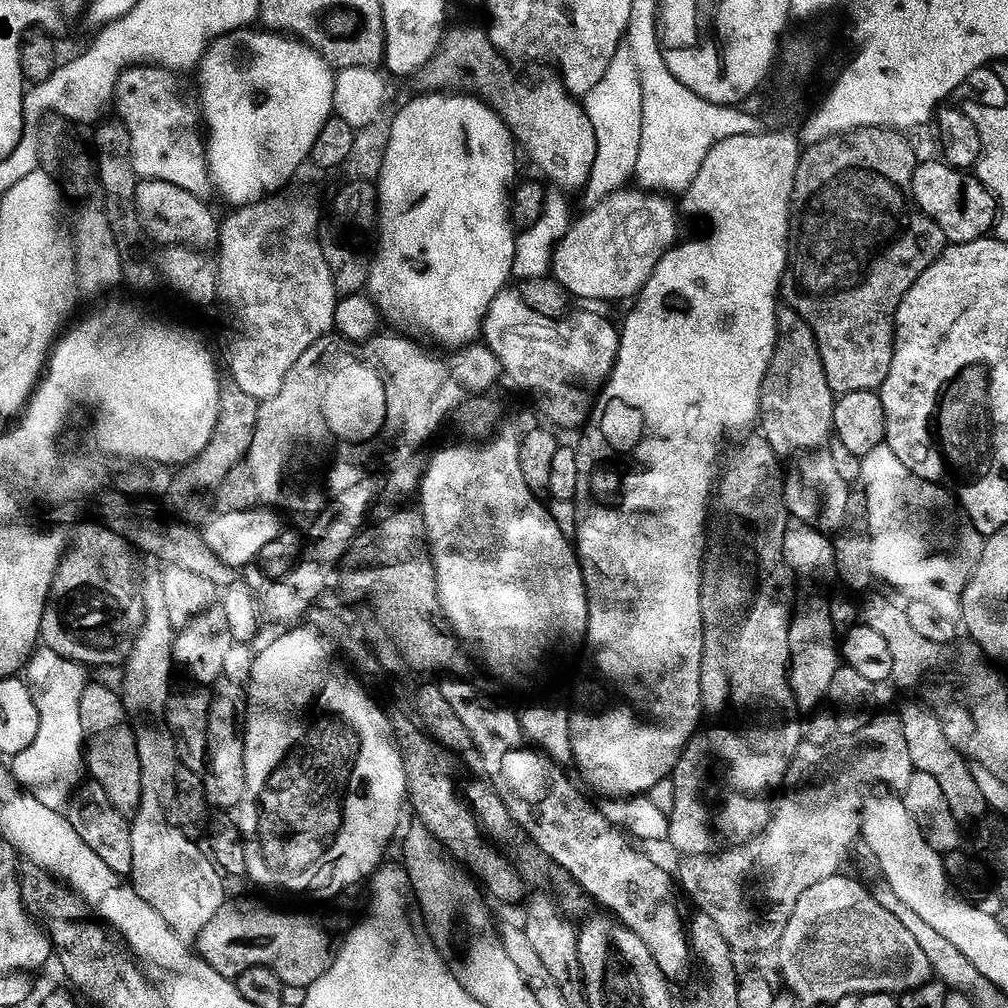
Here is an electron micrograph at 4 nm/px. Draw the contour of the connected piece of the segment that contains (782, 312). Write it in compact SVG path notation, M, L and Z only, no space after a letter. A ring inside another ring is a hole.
M787 306L776 310L776 347L772 361L760 383L758 432L778 458L820 450L827 445L832 431L834 394L822 374L816 340L804 319Z

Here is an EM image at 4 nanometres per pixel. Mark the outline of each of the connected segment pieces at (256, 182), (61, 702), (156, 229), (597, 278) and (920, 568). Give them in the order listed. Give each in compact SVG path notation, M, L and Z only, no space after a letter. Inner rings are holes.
M239 30L228 32L224 36L219 36L208 45L204 55L198 65L200 72L200 96L198 95L198 107L202 113L202 124L206 129L206 157L208 159L208 176L212 180L215 195L225 196L229 200L229 205L239 206L242 204L253 204L259 200L271 197L281 191L280 187L291 178L296 172L296 167L300 163L308 160L310 146L314 146L314 138L318 138L318 130L328 121L328 117L333 115L332 95L333 69L318 55L309 44L303 44L290 36L285 36L279 32L259 30L260 32L250 32L252 30Z
M40 646L28 657L27 672L26 683L32 692L34 706L38 706L38 734L34 742L11 757L10 769L24 790L32 792L43 805L60 810L81 783L82 769L86 764L86 739L79 717L86 668Z
M137 179L134 190L134 206L138 206L138 218L146 230L148 239L153 245L163 246L165 244L177 244L186 248L198 248L201 250L212 250L217 247L216 239L220 233L218 216L204 205L201 197L190 194L188 190L182 190L180 186L173 186L170 182L158 182L157 180Z
M625 186L601 202L591 205L581 220L573 219L563 236L552 250L550 275L557 280L569 297L580 300L624 300L635 297L644 289L644 283L650 278L654 266L668 252L672 242L660 230L676 222L678 208L667 195L649 194L636 186Z
M888 444L874 446L870 454L860 457L860 464L859 483L864 489L866 509L869 511L871 561L875 579L885 580L890 587L905 592L908 600L930 602L930 606L934 606L934 610L939 610L946 618L959 621L962 590L972 576L976 559L980 557L980 533L971 526L960 525L956 521L957 509L953 497L943 487L926 482L906 470Z

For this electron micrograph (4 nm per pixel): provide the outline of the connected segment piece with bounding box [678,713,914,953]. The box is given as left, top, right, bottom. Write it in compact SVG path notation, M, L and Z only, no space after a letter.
M880 714L873 715L866 725L862 726L854 733L839 735L829 743L810 743L801 741L800 748L792 756L792 764L788 767L786 773L786 784L789 784L788 791L785 791L779 798L784 802L784 808L780 809L780 816L772 813L771 820L768 821L764 831L756 836L751 836L749 840L741 840L733 843L732 848L728 848L725 852L703 855L689 855L684 858L680 864L680 880L678 876L678 884L688 891L690 899L696 903L695 907L699 911L704 912L710 918L714 918L714 926L718 926L718 930L722 930L722 938L726 938L726 942L737 953L740 952L764 952L767 948L775 949L780 943L780 935L782 930L786 930L786 922L790 918L790 914L794 910L794 902L798 902L798 898L809 886L814 886L814 882L822 882L822 878L830 878L837 875L841 871L840 868L844 864L844 859L848 856L848 851L852 848L852 843L859 841L862 836L862 817L866 805L866 797L869 795L871 784L876 784L881 780L884 784L889 784L889 789L902 790L910 782L914 771L912 759L910 758L910 750L906 744L905 734L901 730L901 722L899 715Z

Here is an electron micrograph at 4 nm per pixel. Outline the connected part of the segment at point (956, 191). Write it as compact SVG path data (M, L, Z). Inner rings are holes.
M921 159L912 175L912 200L942 230L948 244L985 239L993 231L998 209L992 192L975 175L945 164L943 159Z

